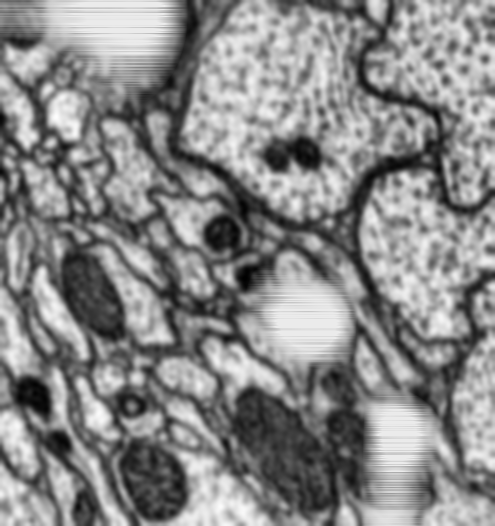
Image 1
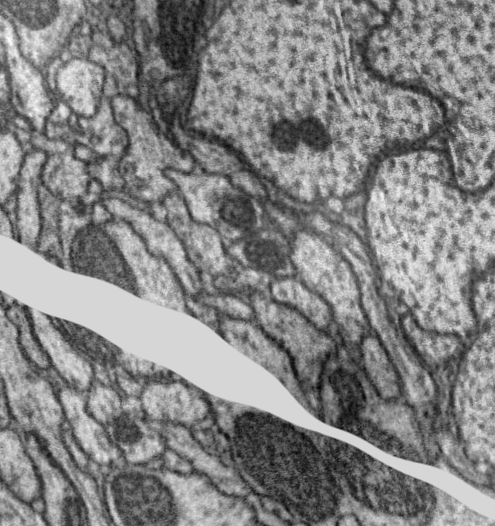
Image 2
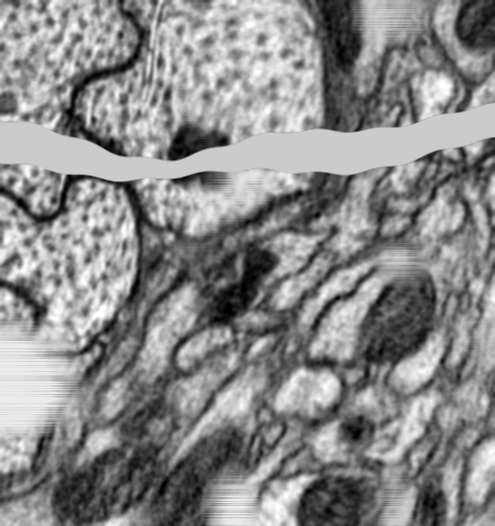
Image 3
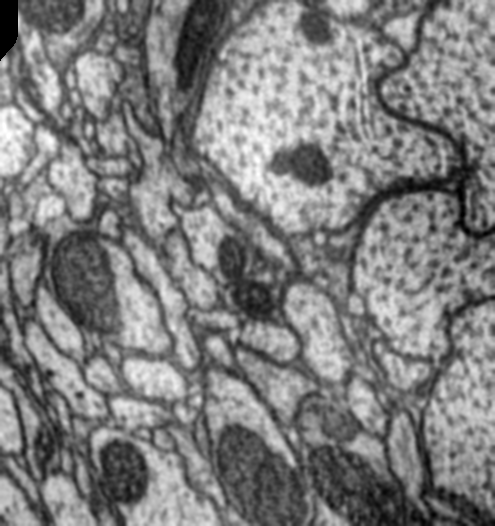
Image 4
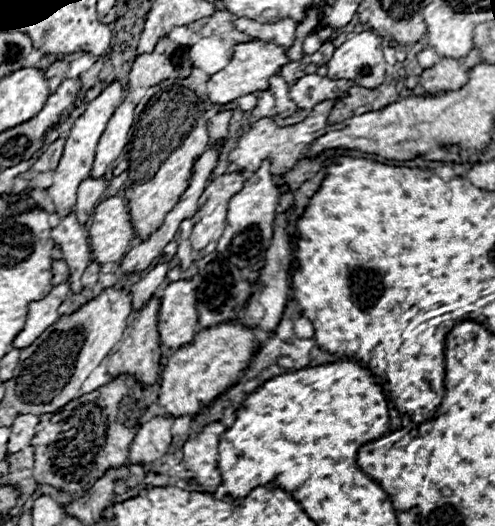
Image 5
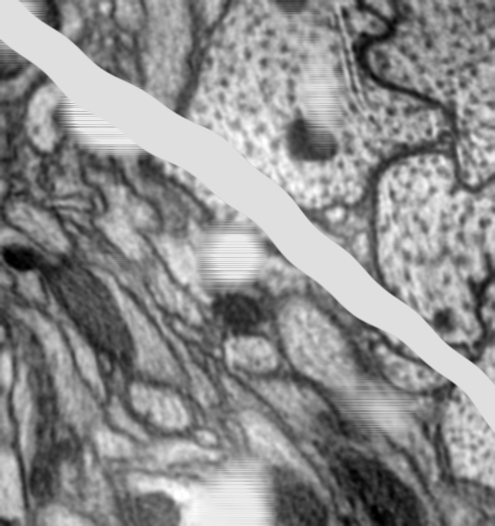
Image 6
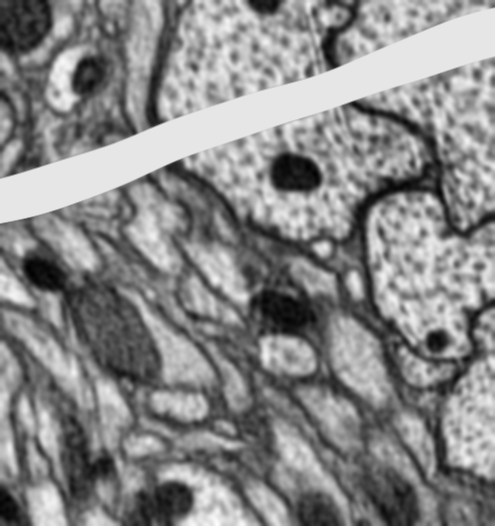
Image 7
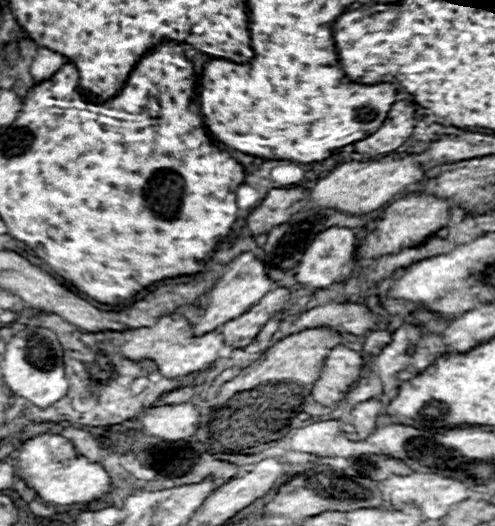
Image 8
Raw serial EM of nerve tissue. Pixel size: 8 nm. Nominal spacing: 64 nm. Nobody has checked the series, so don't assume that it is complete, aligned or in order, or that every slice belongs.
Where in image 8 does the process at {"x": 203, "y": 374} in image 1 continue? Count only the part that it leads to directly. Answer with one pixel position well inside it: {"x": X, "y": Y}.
{"x": 343, "y": 366}

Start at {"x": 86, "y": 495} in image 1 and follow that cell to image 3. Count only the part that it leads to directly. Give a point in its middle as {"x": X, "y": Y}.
{"x": 440, "y": 503}

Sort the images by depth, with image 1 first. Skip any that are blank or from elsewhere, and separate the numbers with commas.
1, 2, 3, 4, 5, 6, 7, 8

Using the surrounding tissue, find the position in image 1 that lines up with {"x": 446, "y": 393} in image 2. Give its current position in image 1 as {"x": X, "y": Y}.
{"x": 443, "y": 400}

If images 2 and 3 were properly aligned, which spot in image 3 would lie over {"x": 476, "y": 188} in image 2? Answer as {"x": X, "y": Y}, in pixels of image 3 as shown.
{"x": 39, "y": 215}

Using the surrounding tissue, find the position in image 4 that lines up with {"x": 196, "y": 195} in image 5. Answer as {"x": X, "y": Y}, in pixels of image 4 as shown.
{"x": 168, "y": 291}

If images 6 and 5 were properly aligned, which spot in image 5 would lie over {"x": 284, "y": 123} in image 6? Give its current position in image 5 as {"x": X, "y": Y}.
{"x": 372, "y": 256}

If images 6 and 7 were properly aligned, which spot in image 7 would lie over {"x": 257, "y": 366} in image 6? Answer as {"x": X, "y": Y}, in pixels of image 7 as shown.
{"x": 295, "y": 366}

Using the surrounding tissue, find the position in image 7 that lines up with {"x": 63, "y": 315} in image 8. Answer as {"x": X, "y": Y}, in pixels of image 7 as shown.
{"x": 128, "y": 80}

